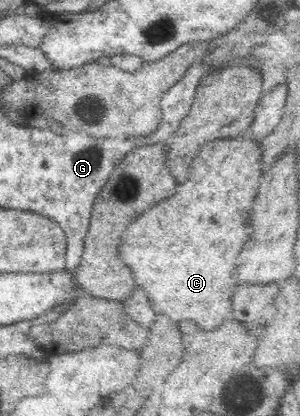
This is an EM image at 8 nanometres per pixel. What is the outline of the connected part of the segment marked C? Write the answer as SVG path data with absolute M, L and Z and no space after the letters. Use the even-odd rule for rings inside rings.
M218 140L218 142L208 142L196 156L194 164L190 166L190 174L188 180L176 188L176 194L152 208L148 208L146 212L142 212L132 224L130 228L126 228L126 232L120 238L120 256L126 262L126 266L132 268L132 278L136 282L138 288L142 288L148 294L152 308L156 314L166 314L173 322L182 322L182 320L191 319L202 328L202 330L211 330L216 328L226 320L226 316L232 312L232 294L236 290L236 280L234 280L234 268L236 268L236 258L244 246L244 242L248 240L248 236L252 234L252 226L248 224L250 220L250 212L252 212L252 202L256 198L258 186L260 186L260 148L256 142L244 142L244 140Z

